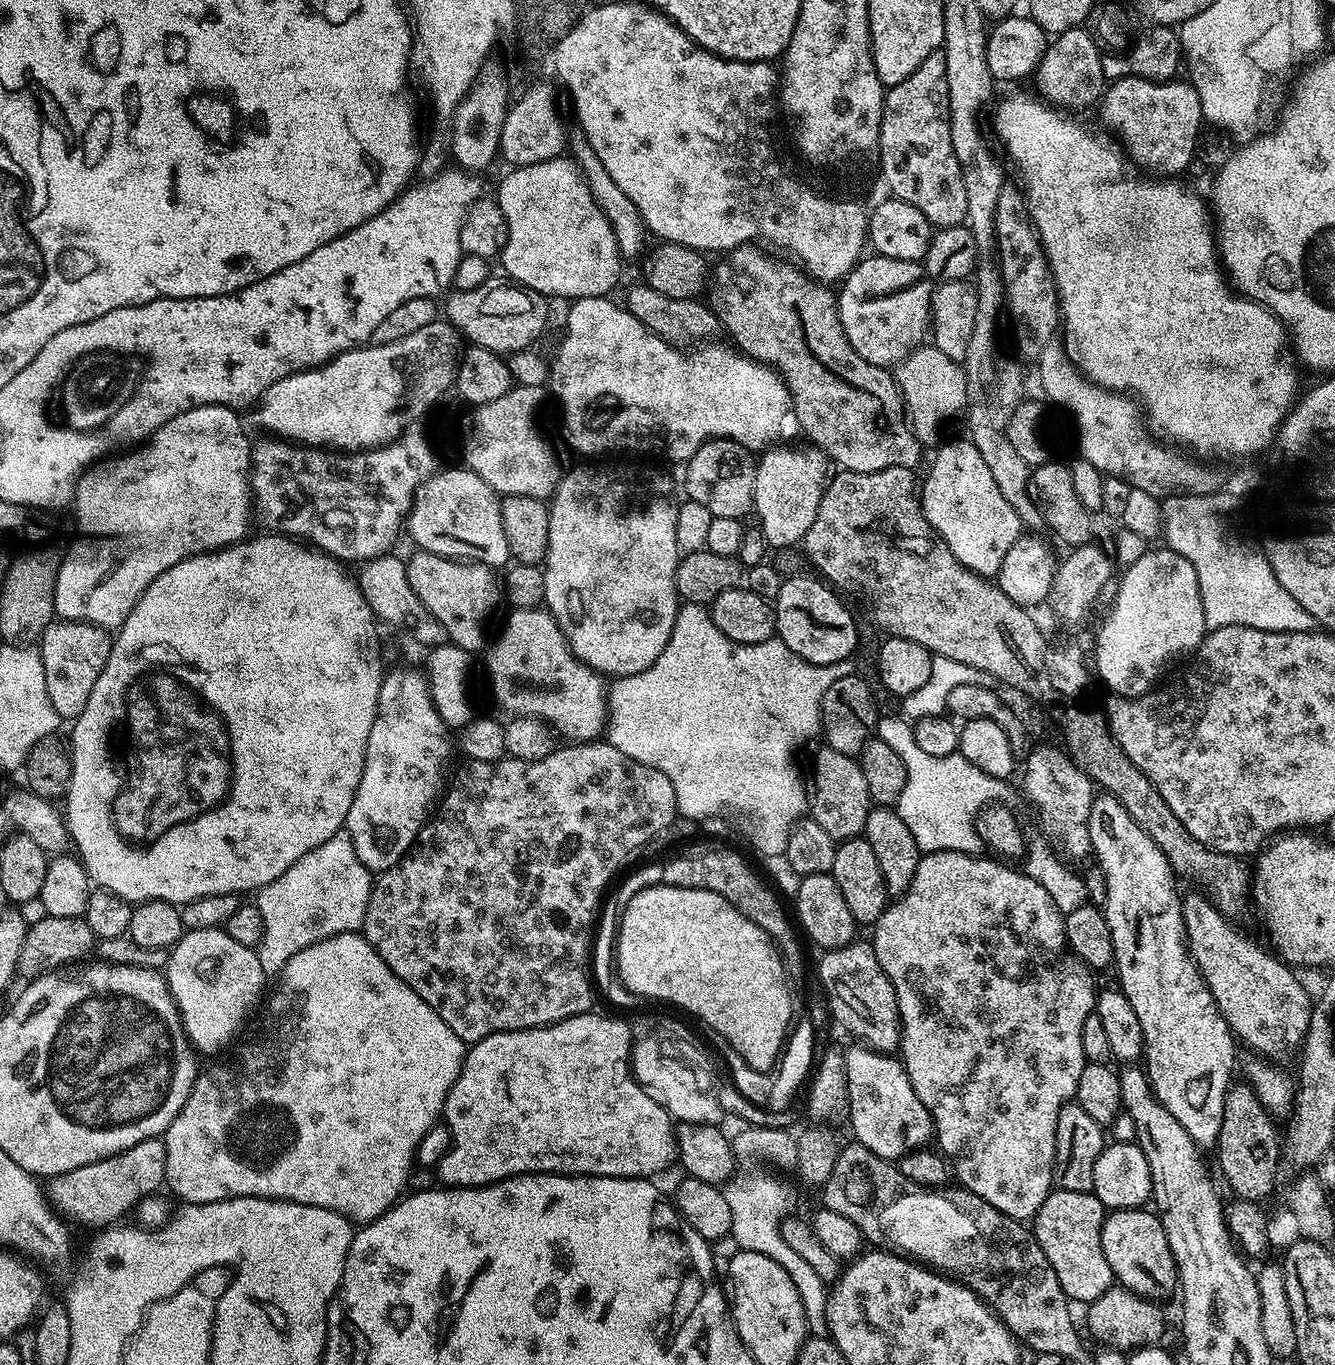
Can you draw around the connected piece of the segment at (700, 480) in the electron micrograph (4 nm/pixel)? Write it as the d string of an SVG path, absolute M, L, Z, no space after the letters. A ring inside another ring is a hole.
M715 438L707 440L686 462L684 488L687 499L706 506L718 518L744 518L754 508L757 461L753 453L738 442Z

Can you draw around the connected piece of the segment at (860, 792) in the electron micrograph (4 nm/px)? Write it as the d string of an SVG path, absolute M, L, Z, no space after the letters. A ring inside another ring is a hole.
M821 746L816 752L810 776L810 818L830 834L834 841L852 840L861 835L866 826L872 799L866 790L866 778L862 775L859 763L853 757L838 750Z

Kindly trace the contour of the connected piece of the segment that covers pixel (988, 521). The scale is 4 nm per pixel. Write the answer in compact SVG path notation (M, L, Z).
M961 438L941 443L935 449L936 457L928 468L928 477L922 480L922 487L919 489L920 509L924 516L934 526L934 530L950 546L954 558L962 562L971 572L976 572L985 578L995 577L1002 566L1002 558L1006 558L1006 550L1014 546L1014 542L1022 535L1022 525L1014 506L1002 498L1002 490L998 490L998 482L994 482L994 474L986 467L982 454L972 445L971 440Z

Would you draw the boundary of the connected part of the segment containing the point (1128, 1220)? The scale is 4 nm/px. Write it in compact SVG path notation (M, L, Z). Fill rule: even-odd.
M1147 1207L1117 1208L1105 1215L1102 1226L1102 1254L1106 1254L1106 1262L1110 1262L1110 1270L1119 1287L1129 1288L1134 1294L1153 1302L1164 1302L1171 1292L1177 1291L1178 1269L1170 1250L1170 1242L1166 1242L1166 1230L1162 1230L1162 1222L1155 1211Z

